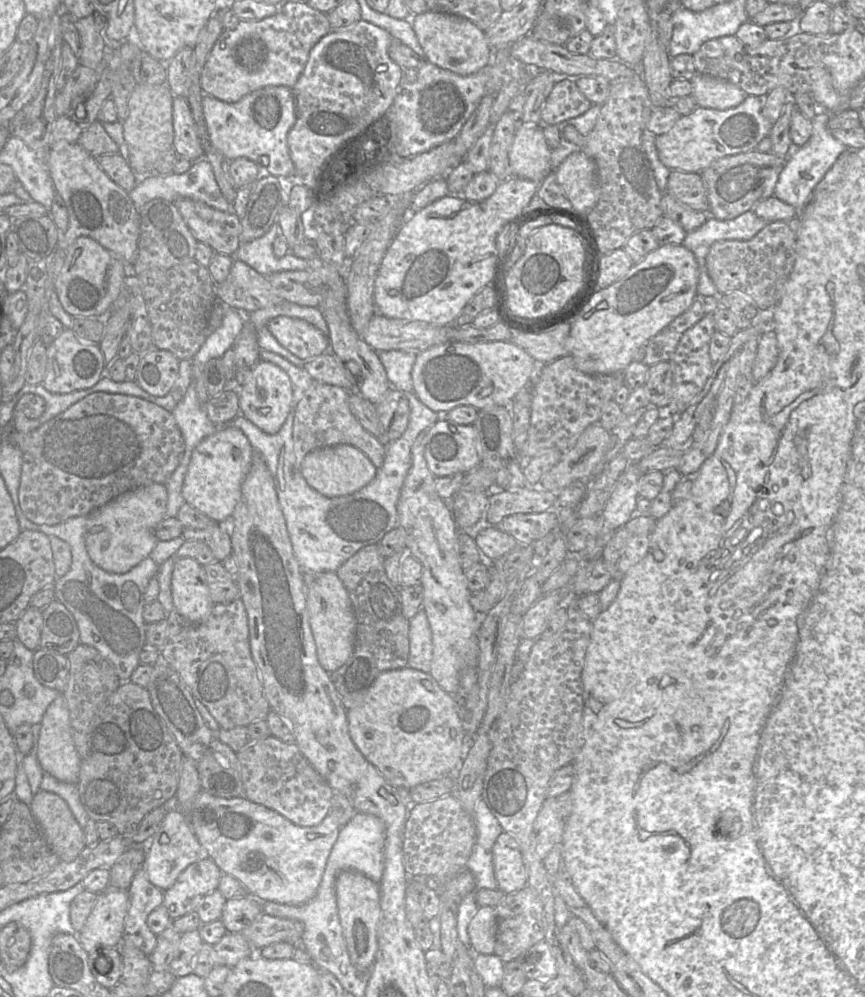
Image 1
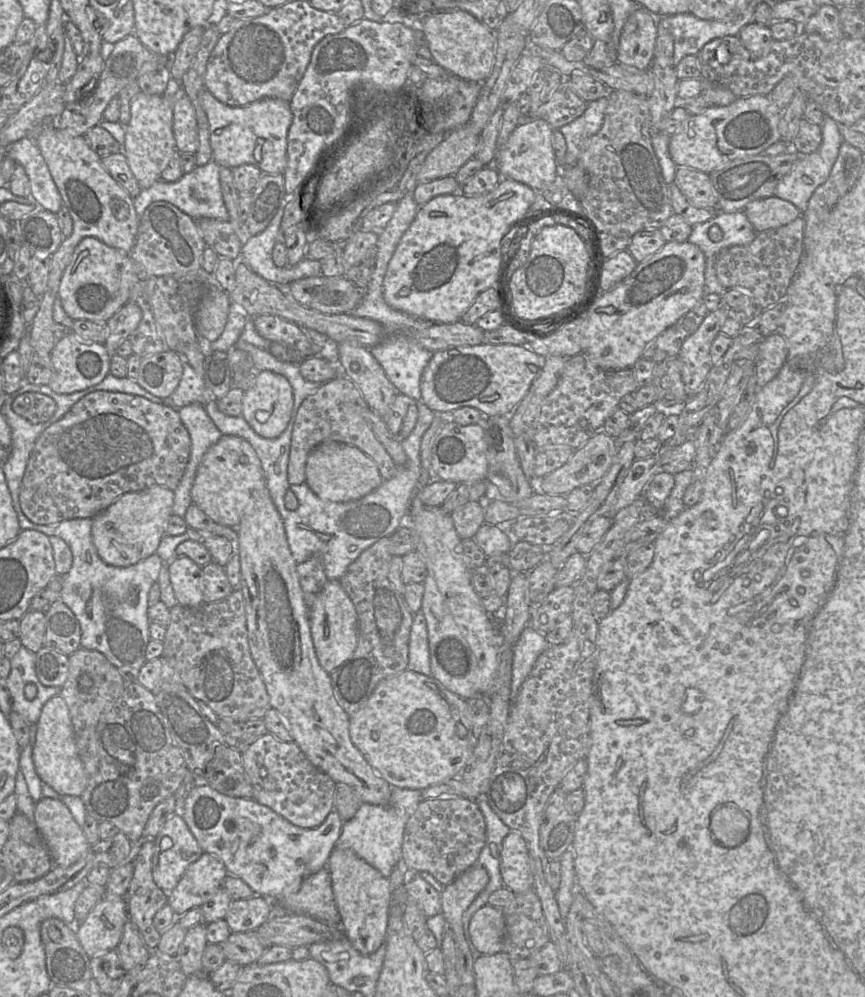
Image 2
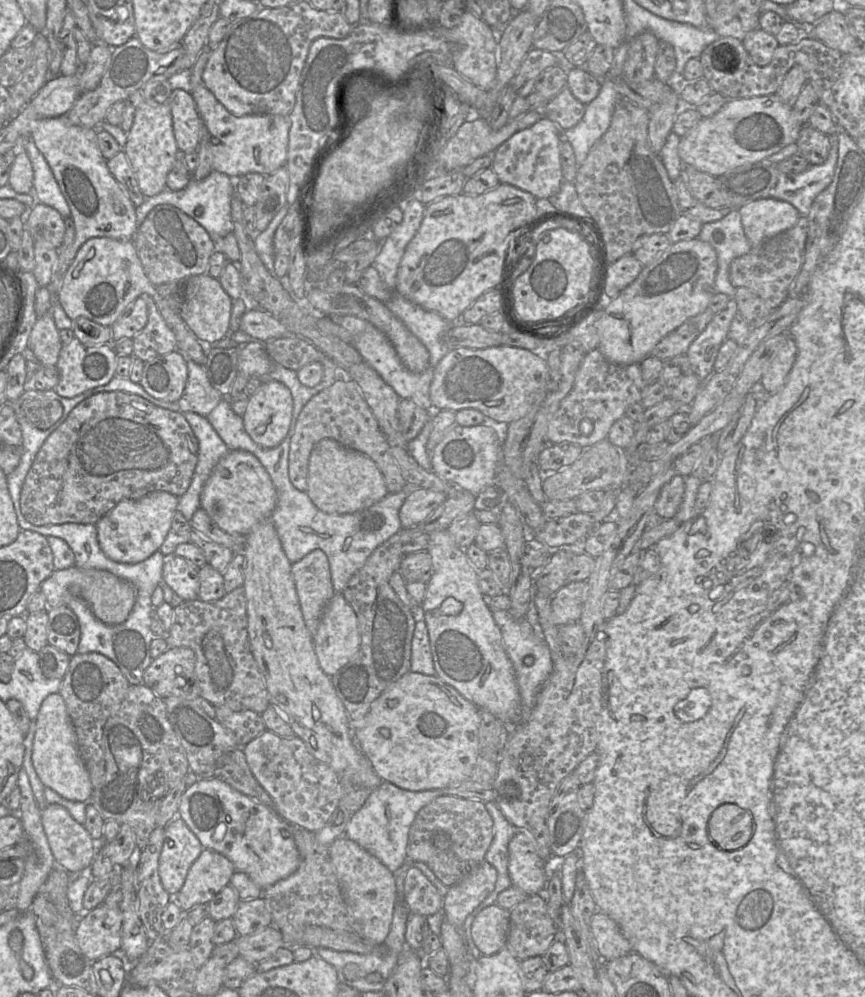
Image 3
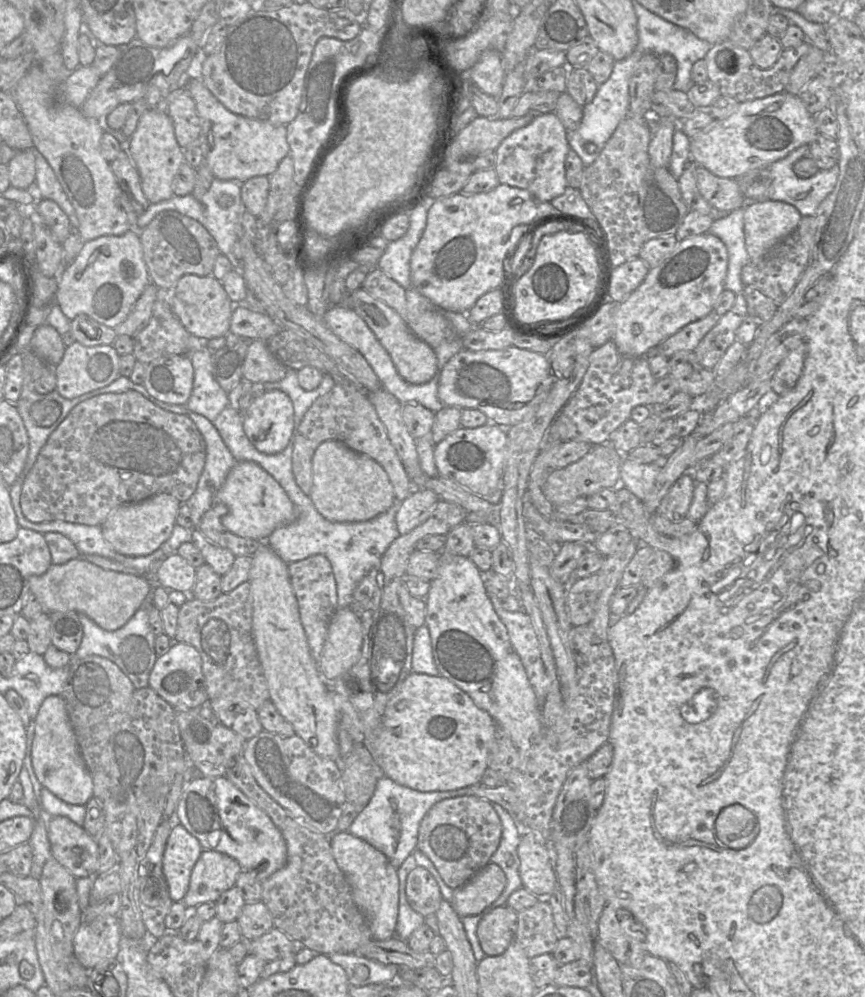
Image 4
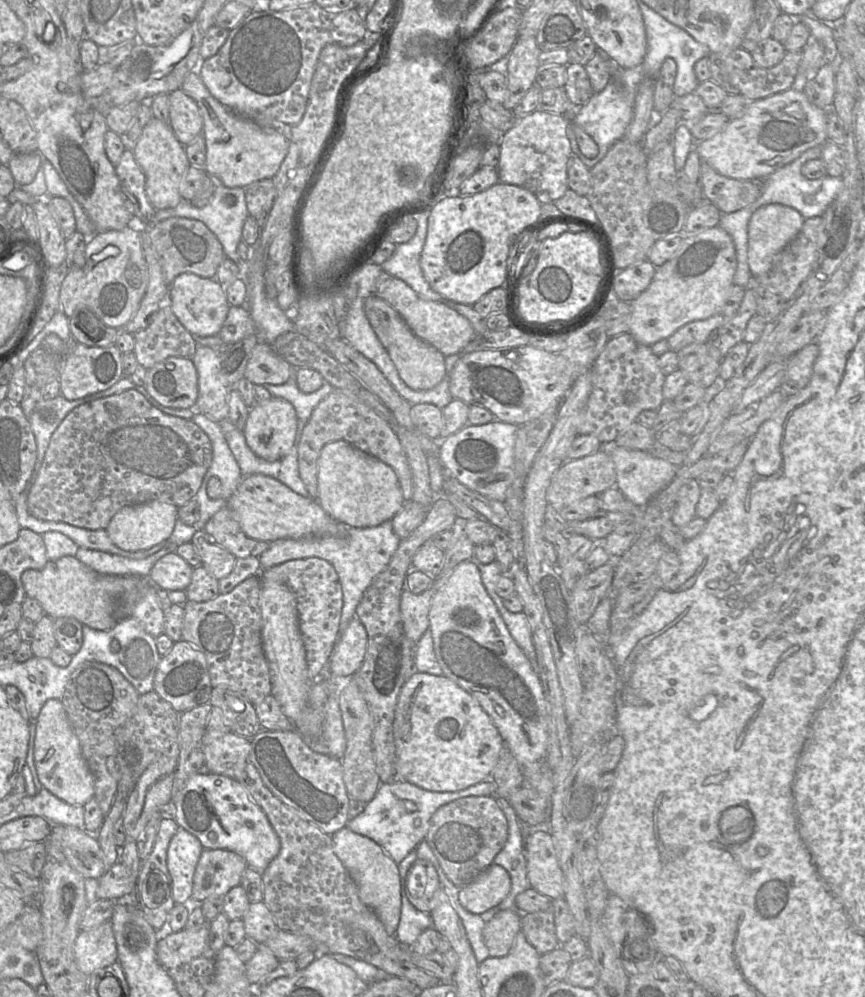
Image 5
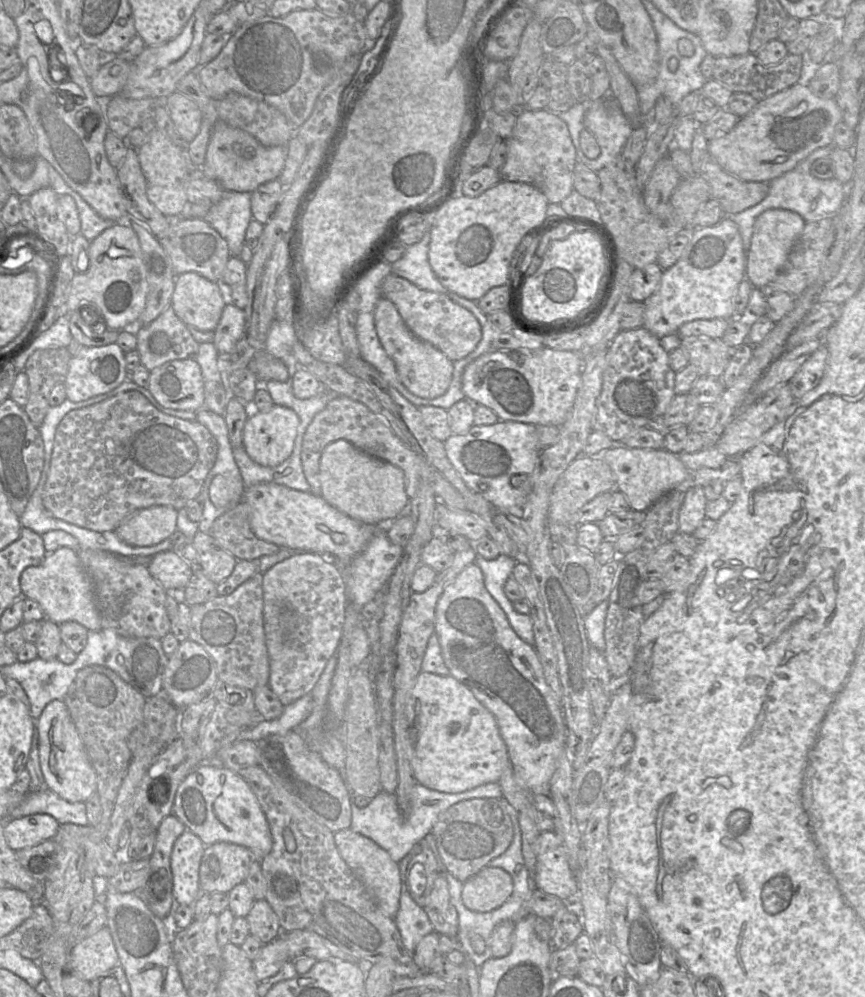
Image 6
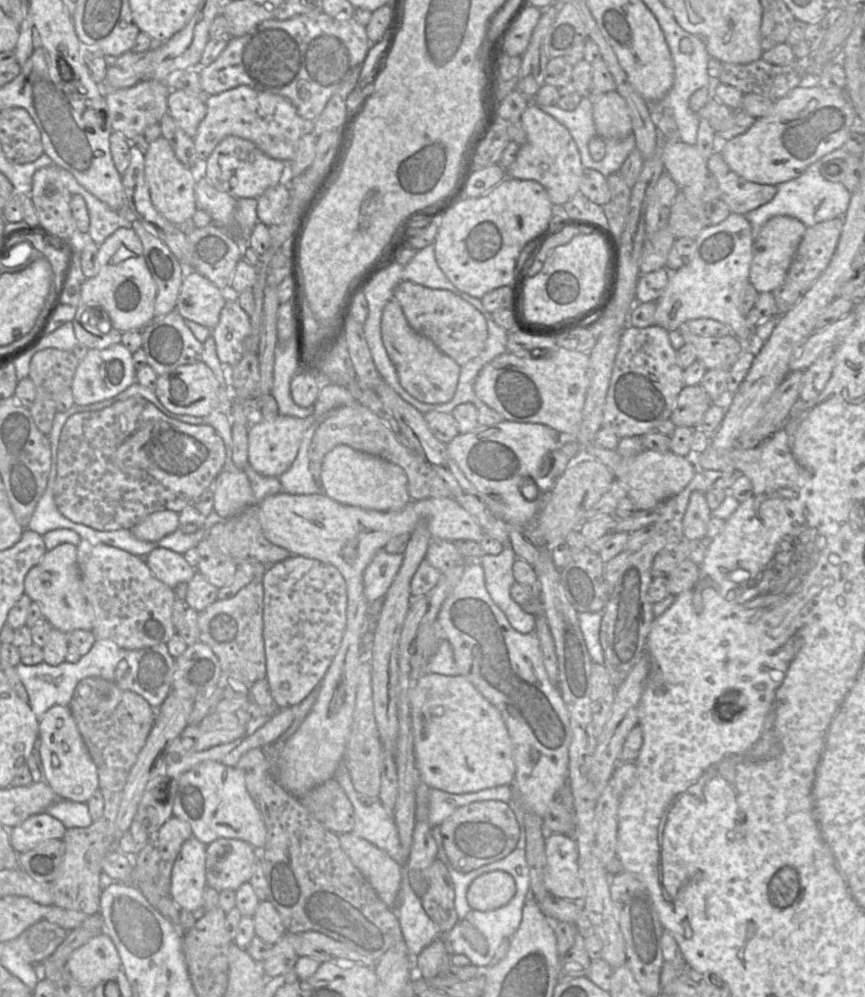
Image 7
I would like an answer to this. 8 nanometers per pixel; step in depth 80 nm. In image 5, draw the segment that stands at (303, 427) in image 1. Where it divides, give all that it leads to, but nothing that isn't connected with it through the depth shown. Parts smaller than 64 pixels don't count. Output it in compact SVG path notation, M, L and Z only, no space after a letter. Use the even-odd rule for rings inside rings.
M334 389L312 411L298 445L299 474L311 498L318 496L317 460L323 446L329 442L344 440L354 447L378 458L391 466L400 484L405 501L412 498L412 473L402 445L392 427L372 408L351 393Z

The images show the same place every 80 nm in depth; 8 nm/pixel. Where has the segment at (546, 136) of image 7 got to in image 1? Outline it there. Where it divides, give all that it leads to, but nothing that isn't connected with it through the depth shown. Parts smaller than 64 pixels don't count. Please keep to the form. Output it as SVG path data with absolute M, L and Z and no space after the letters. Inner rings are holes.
M518 123L514 139L509 150L511 176L529 179L541 183L552 171L551 149L543 133L543 125Z

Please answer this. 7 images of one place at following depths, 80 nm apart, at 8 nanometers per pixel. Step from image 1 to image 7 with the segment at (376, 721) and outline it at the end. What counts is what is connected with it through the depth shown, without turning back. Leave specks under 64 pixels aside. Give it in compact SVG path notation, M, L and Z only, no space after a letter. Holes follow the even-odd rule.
M421 676L411 694L411 712L416 767L430 789L464 794L514 782L513 745L501 713L465 676Z

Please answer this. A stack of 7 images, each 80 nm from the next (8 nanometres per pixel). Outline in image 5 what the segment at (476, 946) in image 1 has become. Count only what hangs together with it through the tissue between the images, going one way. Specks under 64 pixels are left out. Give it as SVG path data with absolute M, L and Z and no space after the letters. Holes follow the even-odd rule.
M506 909L495 914L482 932L490 957L503 957L510 953L517 933L521 931L521 913Z

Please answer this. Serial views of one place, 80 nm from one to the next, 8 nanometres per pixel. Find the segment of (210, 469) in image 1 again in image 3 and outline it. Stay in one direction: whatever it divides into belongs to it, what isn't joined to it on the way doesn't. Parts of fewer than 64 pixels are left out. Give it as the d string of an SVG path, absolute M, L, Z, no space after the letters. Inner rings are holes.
M230 450L214 467L200 495L200 507L222 530L247 535L257 524L269 520L277 503L270 475L258 458L245 450Z

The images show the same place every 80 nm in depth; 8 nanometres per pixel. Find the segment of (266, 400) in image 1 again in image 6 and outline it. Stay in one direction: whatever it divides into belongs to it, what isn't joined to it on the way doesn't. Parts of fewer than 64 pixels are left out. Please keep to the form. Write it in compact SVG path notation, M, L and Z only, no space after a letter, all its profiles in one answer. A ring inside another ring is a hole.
M276 405L268 411L250 411L245 427L243 446L256 463L266 467L276 467L292 453L300 419L297 413L288 407Z

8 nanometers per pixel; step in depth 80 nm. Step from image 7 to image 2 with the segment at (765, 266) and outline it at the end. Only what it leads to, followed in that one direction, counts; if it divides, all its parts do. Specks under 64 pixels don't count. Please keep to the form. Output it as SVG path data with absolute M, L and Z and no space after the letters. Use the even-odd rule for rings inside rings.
M774 195L748 203L743 211L757 233L789 224L802 213L790 201Z

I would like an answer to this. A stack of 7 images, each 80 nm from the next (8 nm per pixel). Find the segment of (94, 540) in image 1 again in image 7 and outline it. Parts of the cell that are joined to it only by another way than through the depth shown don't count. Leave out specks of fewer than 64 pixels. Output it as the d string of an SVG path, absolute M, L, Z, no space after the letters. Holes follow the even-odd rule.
M162 510L146 516L131 530L139 540L153 542L173 533L179 526L177 512Z

